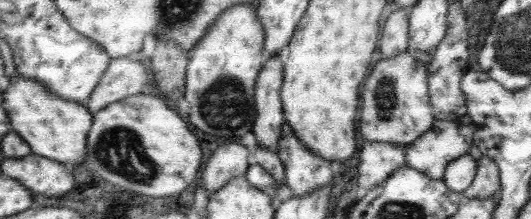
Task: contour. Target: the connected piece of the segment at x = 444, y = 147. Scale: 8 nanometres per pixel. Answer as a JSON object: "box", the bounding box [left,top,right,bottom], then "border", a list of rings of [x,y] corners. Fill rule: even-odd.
{"box":[406,115,475,180],"border":[[[467,115],[461,116],[455,121],[436,120],[427,132],[419,135],[406,147],[406,165],[426,174],[429,178],[442,180],[447,164],[455,158],[469,153],[469,149],[474,144],[473,131],[475,131],[475,126]]]}

